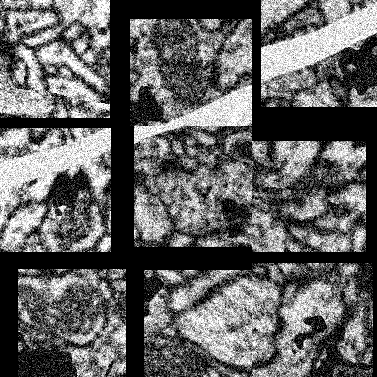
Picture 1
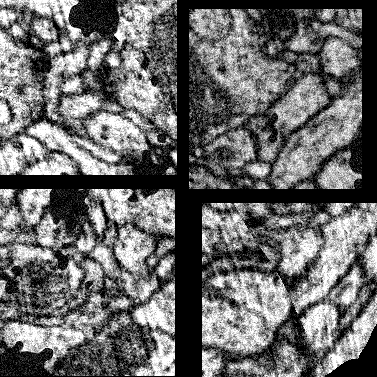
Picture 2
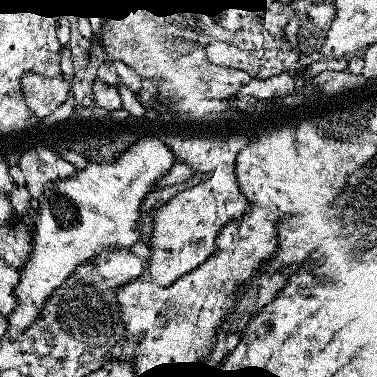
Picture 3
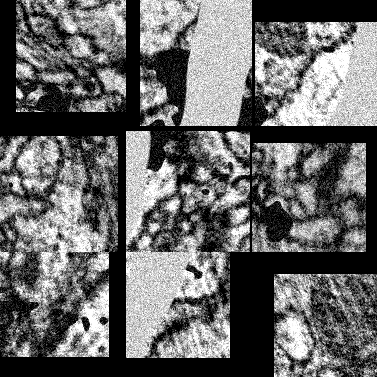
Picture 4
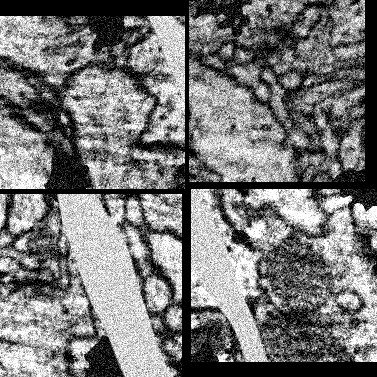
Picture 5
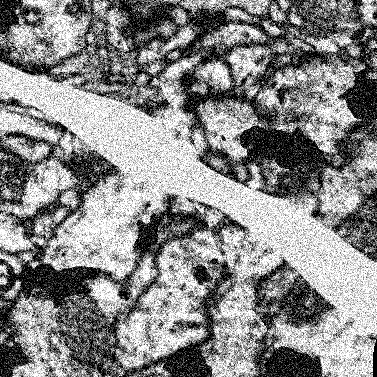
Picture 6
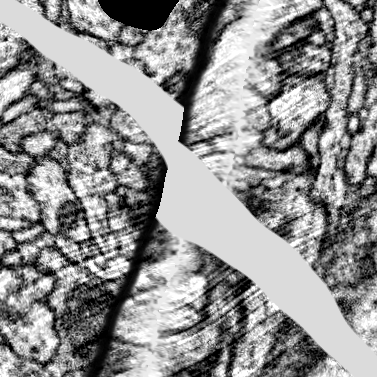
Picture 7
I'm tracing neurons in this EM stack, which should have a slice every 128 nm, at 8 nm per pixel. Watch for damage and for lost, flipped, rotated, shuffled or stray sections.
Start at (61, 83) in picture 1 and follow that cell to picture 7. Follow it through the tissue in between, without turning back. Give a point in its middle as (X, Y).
(72, 125)

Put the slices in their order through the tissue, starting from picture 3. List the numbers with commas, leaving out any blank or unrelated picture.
3, 6, 5, 4, 7, 1, 2

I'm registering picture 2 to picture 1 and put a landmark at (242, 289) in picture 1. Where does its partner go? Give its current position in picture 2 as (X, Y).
(222, 275)

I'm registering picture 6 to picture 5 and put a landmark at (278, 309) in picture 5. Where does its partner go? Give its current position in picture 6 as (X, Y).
(105, 369)

